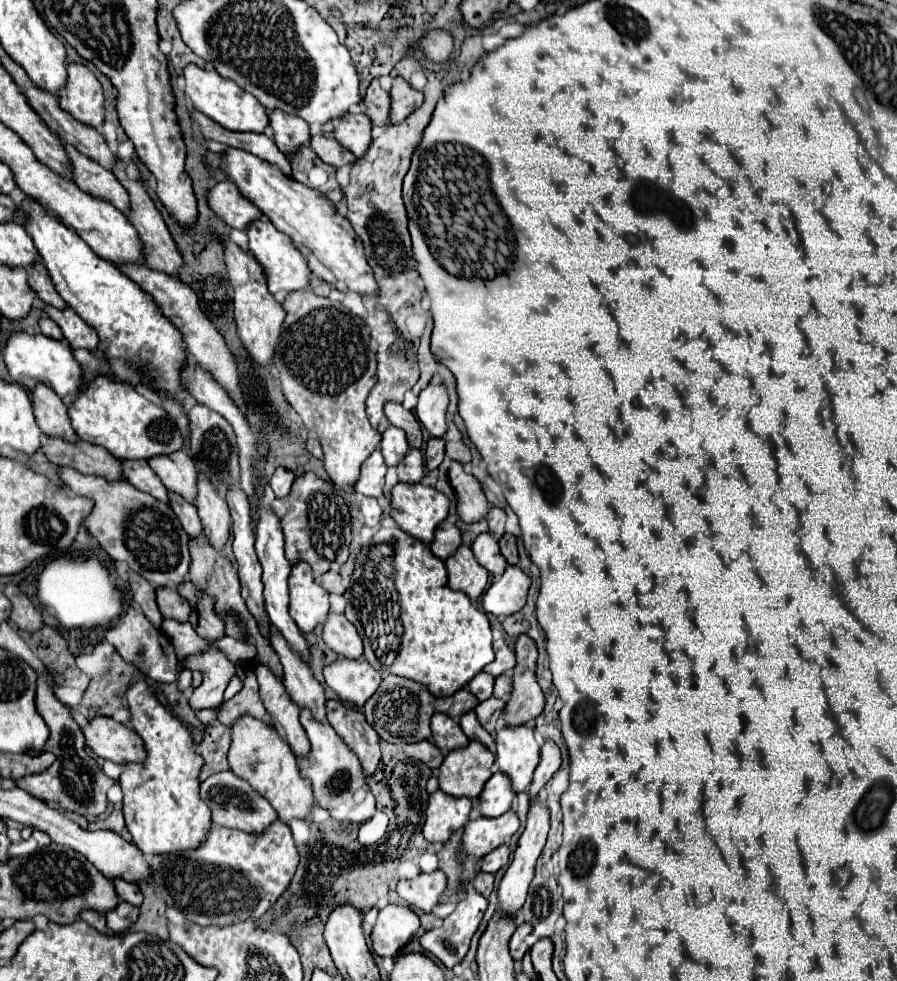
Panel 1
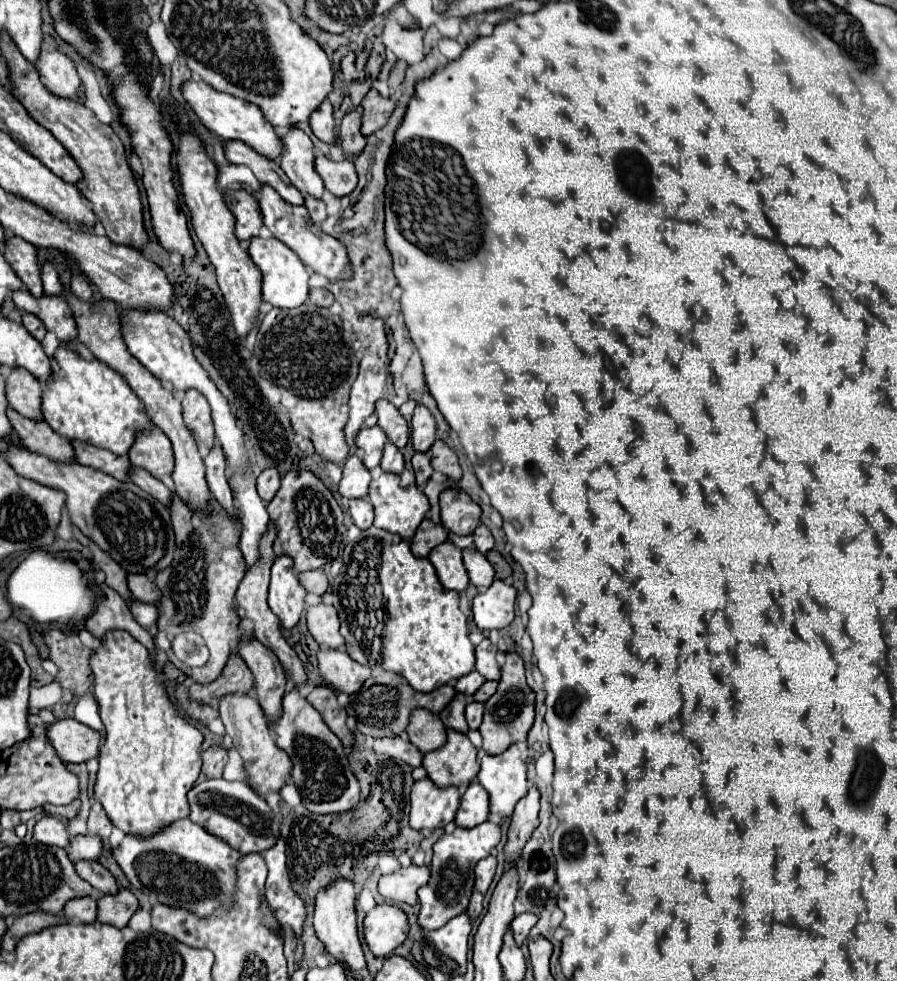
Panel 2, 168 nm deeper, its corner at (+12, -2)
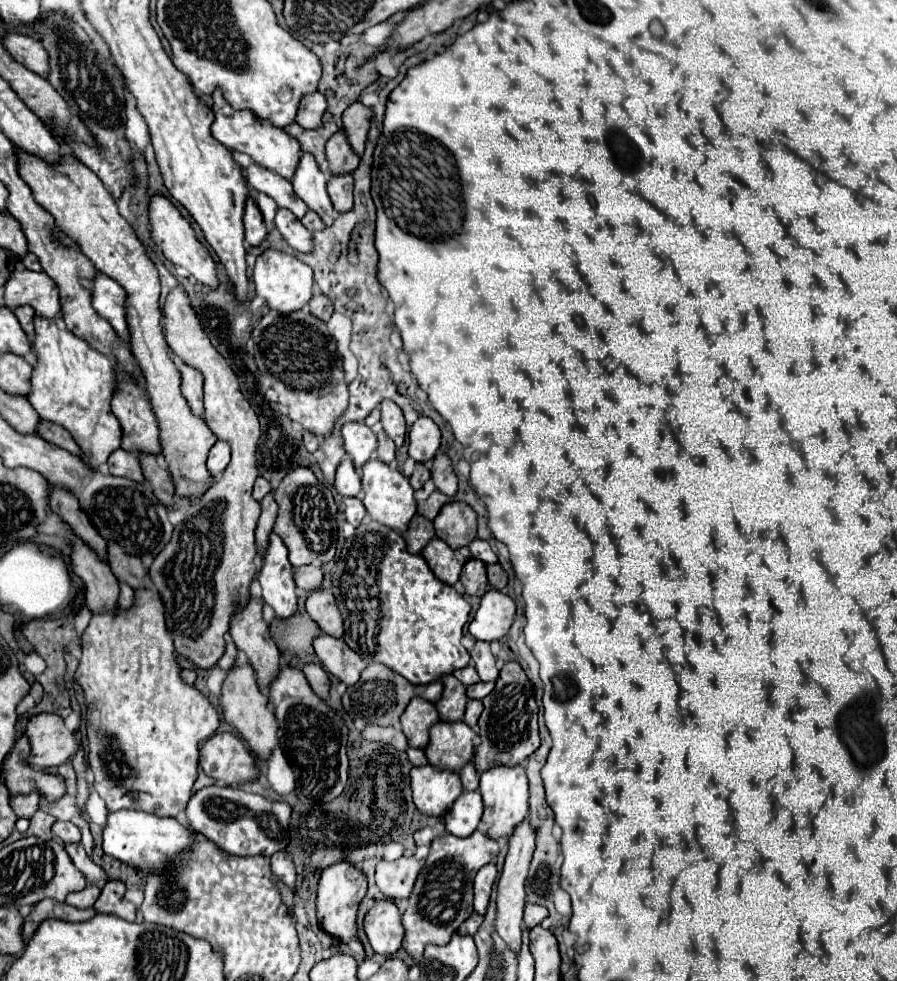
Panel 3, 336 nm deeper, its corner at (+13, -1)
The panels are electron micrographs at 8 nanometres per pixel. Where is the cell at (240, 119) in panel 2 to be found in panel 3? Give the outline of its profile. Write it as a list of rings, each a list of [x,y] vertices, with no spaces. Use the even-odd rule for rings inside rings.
[[[216,88],[212,92],[212,112],[214,112],[214,124],[212,124],[212,136],[224,144],[226,148],[238,148],[240,152],[248,154],[256,164],[274,170],[276,174],[284,178],[292,178],[294,168],[298,164],[298,154],[300,154],[300,144],[296,138],[286,134],[282,128],[276,128],[270,120],[258,118],[254,112],[248,110],[234,110],[226,98],[222,96],[222,90]]]

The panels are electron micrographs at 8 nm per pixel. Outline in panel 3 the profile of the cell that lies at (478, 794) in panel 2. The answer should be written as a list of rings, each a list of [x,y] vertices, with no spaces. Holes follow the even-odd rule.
[[[472,790],[460,794],[450,812],[444,816],[444,824],[450,834],[466,838],[478,828],[480,818],[482,818],[482,796],[478,790]]]

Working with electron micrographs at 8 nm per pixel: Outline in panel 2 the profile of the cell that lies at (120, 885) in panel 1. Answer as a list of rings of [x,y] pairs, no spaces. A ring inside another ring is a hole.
[[[77,861],[75,871],[81,879],[91,883],[99,893],[117,893],[119,887],[115,883],[115,877],[101,865],[101,863],[91,863],[91,861]]]

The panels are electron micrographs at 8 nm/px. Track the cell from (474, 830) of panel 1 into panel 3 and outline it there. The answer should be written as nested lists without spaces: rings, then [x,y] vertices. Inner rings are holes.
[[[476,830],[468,838],[458,838],[458,836],[452,836],[448,832],[444,836],[434,838],[430,854],[426,858],[426,864],[424,864],[424,868],[422,868],[422,872],[420,872],[416,884],[414,884],[414,892],[408,898],[408,908],[402,914],[402,922],[404,922],[404,928],[406,928],[404,948],[408,950],[410,956],[414,956],[414,960],[422,958],[426,944],[446,944],[450,940],[450,936],[458,930],[458,926],[472,914],[472,910],[474,910],[472,908],[474,876],[484,864],[494,862],[496,854],[498,854],[498,842],[492,840],[490,836],[486,836],[486,832],[482,832],[482,830]]]

